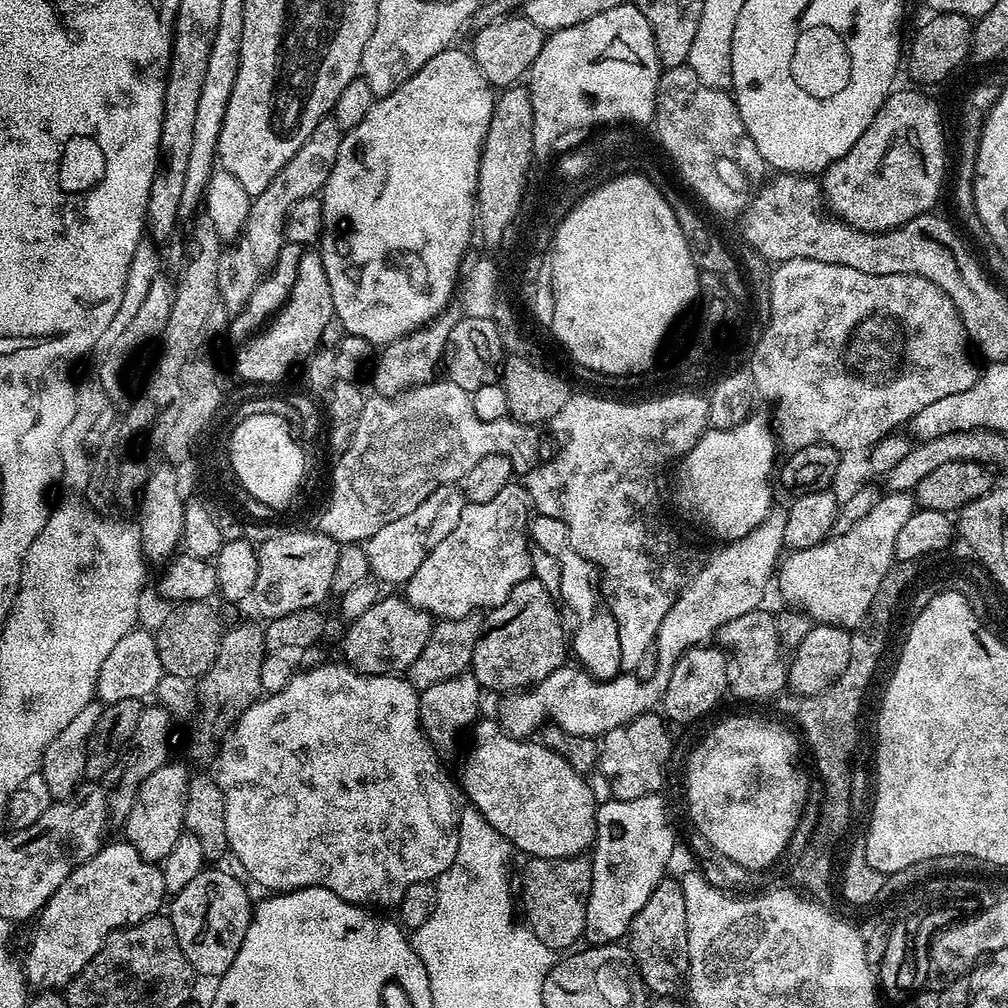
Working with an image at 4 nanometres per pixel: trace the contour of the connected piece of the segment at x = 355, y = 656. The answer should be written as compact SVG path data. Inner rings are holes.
M381 595L360 618L347 625L342 639L343 663L367 676L407 673L408 667L422 654L422 646L432 633L434 618L428 612L410 606L403 595Z

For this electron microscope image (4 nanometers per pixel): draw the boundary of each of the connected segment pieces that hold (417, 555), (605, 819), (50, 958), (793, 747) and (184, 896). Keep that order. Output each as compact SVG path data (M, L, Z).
M443 484L438 486L410 514L402 514L402 518L394 518L394 522L386 522L378 534L374 534L370 539L363 541L366 550L366 562L369 573L381 585L397 584L403 586L408 583L409 578L422 566L422 562L458 526L458 518L462 518L462 510L466 501L463 491L456 484Z
M663 795L629 800L610 799L596 810L596 842L590 852L592 881L584 915L583 939L589 945L623 941L634 922L634 914L646 906L654 886L666 878L664 872L676 848L676 832L668 821Z
M105 843L94 858L75 868L35 917L32 945L28 957L22 960L25 981L33 989L41 992L67 989L90 958L102 950L111 932L155 916L163 904L165 907L161 865L142 858L132 844L119 843Z
M728 716L725 718L721 724L716 724L708 733L704 736L704 741L693 750L692 753L688 756L688 769L684 772L684 792L688 795L688 816L692 821L690 822L691 827L695 828L704 828L704 836L708 836L708 840L712 840L712 844L716 844L716 848L720 848L720 852L728 852L728 856L732 856L732 860L740 860L740 864L765 864L768 869L771 869L775 865L775 860L779 858L780 855L784 852L784 847L792 840L792 835L796 832L796 827L800 824L800 815L804 812L804 807L808 804L808 780L804 777L804 772L800 769L800 744L801 741L797 736L791 732L788 728L783 728L776 720L767 720L764 716Z
M208 866L198 874L198 878L182 886L182 890L178 890L171 897L170 919L174 934L193 973L200 975L201 972L202 975L213 978L223 976L226 970L230 970L242 946L242 938L246 938L246 930L252 921L254 900L248 897L248 892L244 889L245 881L237 876Z

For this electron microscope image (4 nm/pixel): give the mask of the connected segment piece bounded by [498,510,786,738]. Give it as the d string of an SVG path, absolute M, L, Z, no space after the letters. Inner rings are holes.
M772 510L768 517L750 534L746 534L737 540L729 540L720 548L708 561L701 563L697 567L695 576L683 590L678 594L674 606L662 618L662 626L658 626L658 634L654 645L654 657L656 656L656 673L649 680L639 680L636 674L619 674L612 680L595 680L580 666L565 666L554 670L542 682L532 685L523 690L513 690L503 697L500 704L500 716L498 722L504 727L504 731L512 736L521 738L531 737L539 733L545 724L551 722L557 724L562 730L570 734L579 736L590 736L593 738L603 737L604 733L614 730L623 724L629 724L634 718L651 713L652 708L657 707L658 701L663 697L666 686L670 682L670 674L674 674L674 666L678 658L686 650L703 645L715 637L716 631L730 622L734 618L740 618L742 614L750 614L757 611L765 603L764 591L768 588L768 583L773 583L774 573L782 560L782 553L785 551L784 531L786 522L784 521L784 512Z

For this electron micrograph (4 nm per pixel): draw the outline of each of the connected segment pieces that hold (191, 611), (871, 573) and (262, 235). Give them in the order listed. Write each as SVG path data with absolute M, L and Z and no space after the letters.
M200 600L179 601L155 629L155 646L165 675L187 680L199 679L217 657L218 646L224 633L223 626L211 603Z
M888 492L881 495L870 514L866 514L857 525L850 527L846 534L831 535L818 546L810 546L806 550L789 551L778 568L778 584L780 580L780 592L785 600L783 603L789 609L803 612L816 624L837 624L840 628L849 630L855 629L855 624L863 625L882 582L889 579L891 572L888 571L894 565L894 542L898 539L898 530L902 530L906 518L910 518L917 507L912 492Z
M331 115L321 118L318 126L314 126L310 138L306 138L304 145L298 150L298 154L294 154L294 158L290 158L290 162L286 162L286 166L282 166L278 174L274 174L274 182L270 182L270 186L266 186L262 194L251 197L246 221L246 238L250 242L250 250L254 250L254 258L258 258L260 269L268 270L274 267L280 251L286 248L284 227L290 206L294 206L298 198L317 195L330 178L338 158L341 135L342 129Z

